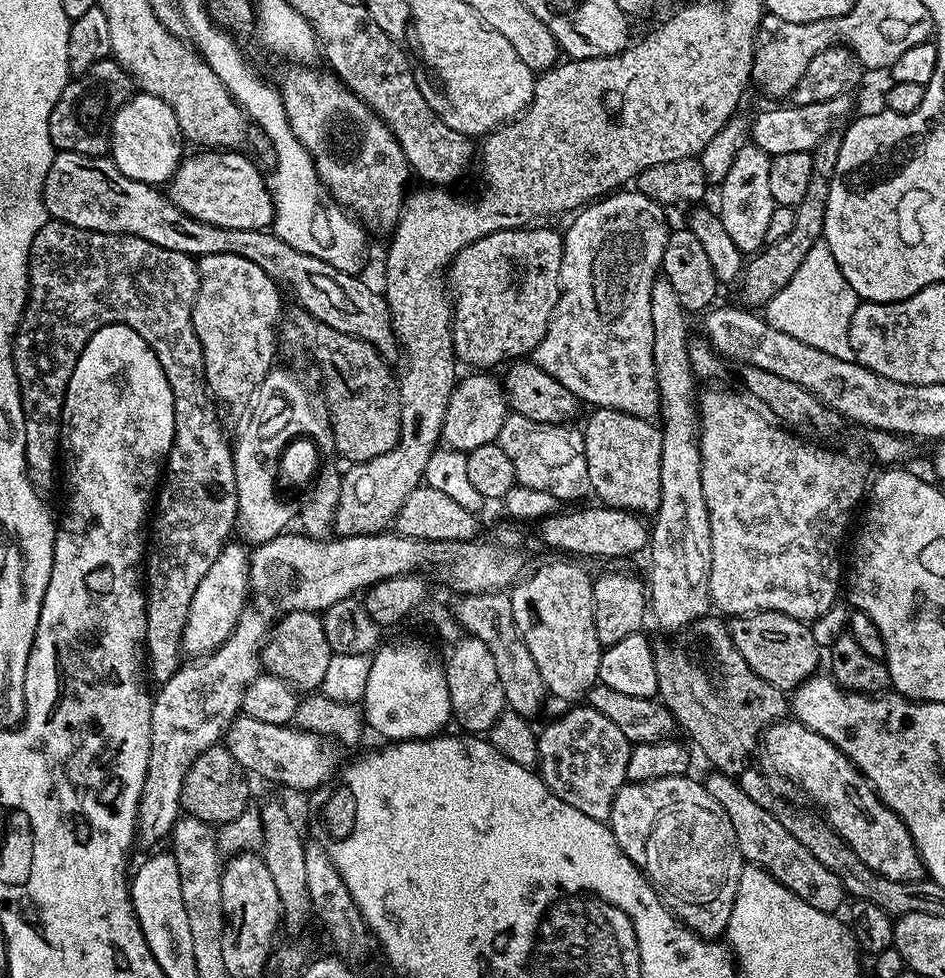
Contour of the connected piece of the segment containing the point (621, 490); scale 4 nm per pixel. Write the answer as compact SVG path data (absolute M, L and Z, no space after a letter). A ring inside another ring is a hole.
M596 408L582 424L584 433L584 453L586 454L586 474L591 495L597 496L605 508L617 508L637 514L655 514L662 498L662 438L663 431L655 428L652 420L643 420L613 408Z

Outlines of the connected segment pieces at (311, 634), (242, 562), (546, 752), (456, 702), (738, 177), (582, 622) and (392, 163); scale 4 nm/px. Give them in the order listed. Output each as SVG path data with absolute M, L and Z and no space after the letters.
M286 612L279 617L281 620L269 631L262 649L262 668L265 673L282 679L296 690L319 689L326 678L326 666L330 666L330 658L334 655L330 642L326 642L323 619L315 612Z
M229 542L214 558L214 566L206 570L206 578L198 582L198 590L194 590L194 602L190 604L190 614L186 618L186 626L182 634L182 648L189 657L199 658L222 646L226 638L234 630L238 618L246 610L244 598L248 594L248 558L250 552L243 543Z
M572 706L569 712L561 714L557 720L552 720L543 729L538 732L538 750L540 751L540 762L538 765L539 775L542 777L544 784L550 789L555 796L562 798L574 810L582 810L595 820L607 821L612 814L612 803L618 794L618 790L628 780L626 766L630 762L630 754L633 745L628 743L626 734L618 730L614 722L610 722L605 714L600 714L598 710L582 706Z
M465 635L464 640L457 639L448 660L444 664L444 677L450 690L451 719L461 724L468 734L484 734L496 719L506 711L502 682L498 679L498 669L494 666L494 658L490 650L486 650L486 642Z
M751 142L742 146L742 150L738 150L738 155L734 157L734 166L730 166L726 178L718 186L720 192L720 206L718 213L722 220L722 225L727 231L728 237L737 246L737 250L743 254L756 254L765 247L764 239L766 238L766 229L770 223L770 214L774 214L774 210L778 205L774 202L774 198L770 194L770 162L772 157L766 154L766 150L762 150L756 144Z
M556 559L560 560L542 565L533 576L525 575L510 595L514 622L534 658L534 666L538 666L538 674L542 674L545 689L560 700L576 702L600 678L602 646L594 634L593 577L575 559Z
M316 66L288 67L292 68L285 70L284 77L278 83L278 91L284 103L286 118L290 122L290 130L294 130L298 142L302 142L304 149L311 154L320 180L349 213L355 214L361 221L368 220L369 229L391 229L404 206L404 187L408 184L408 176L410 177L408 159L406 154L402 154L402 146L398 146L394 134L384 125L382 117L369 104L358 99L339 76L328 70L319 72L312 68Z

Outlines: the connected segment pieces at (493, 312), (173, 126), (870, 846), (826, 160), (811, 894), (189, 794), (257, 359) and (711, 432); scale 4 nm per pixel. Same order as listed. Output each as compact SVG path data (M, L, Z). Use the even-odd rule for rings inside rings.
M525 226L523 228L503 228L501 232L492 232L483 236L478 242L466 246L452 258L446 272L446 283L450 289L450 299L454 305L454 319L452 322L452 338L455 348L455 358L461 365L473 364L476 370L492 370L495 364L515 361L517 358L527 357L542 342L546 330L552 321L554 310L558 306L560 297L560 271L562 270L562 254L564 253L564 237L552 228L536 228L540 226Z
M141 91L139 95L133 95L118 111L112 113L110 159L113 164L118 166L118 170L122 170L122 174L126 174L126 178L134 178L143 184L164 186L176 173L176 167L179 166L185 155L186 144L180 135L178 118L174 118L174 110L170 110L170 106L166 102L162 102L162 98L151 96L148 92Z
M785 718L763 729L762 752L763 748L765 762L782 779L797 784L817 804L815 807L822 813L823 819L827 820L829 826L851 846L854 854L858 854L858 858L866 862L866 866L873 868L879 876L885 876L891 880L925 879L924 861L920 859L918 850L914 846L914 838L910 838L910 830L906 830L902 818L884 805L880 795L872 789L870 781L829 740L822 738L817 732L811 732L799 720Z
M829 134L821 138L818 146L811 151L810 186L806 186L806 195L802 197L802 202L796 204L796 217L790 234L784 235L779 242L767 245L763 251L753 255L747 261L738 287L740 286L741 298L745 300L741 301L749 309L760 310L767 306L776 297L778 290L782 290L782 286L786 286L786 282L790 282L790 278L794 278L794 270L798 270L798 266L802 266L806 254L810 254L810 246L821 243L824 235L826 202L830 194L830 182L834 178L834 166L838 166L839 149L839 135Z
M715 770L709 773L702 780L704 789L710 794L710 798L714 798L714 802L718 802L718 806L722 806L726 818L730 818L736 845L745 861L766 870L775 880L782 882L786 890L798 894L798 898L802 898L806 906L835 913L836 907L846 900L844 887L842 882L838 882L838 877L831 870L826 870L826 866L822 866L822 862L818 862L818 858L814 858L814 854L810 854L810 850L806 850L806 846L802 846L802 842L798 842L798 838L794 838L794 834L786 830L786 826L782 826L777 816L758 806L758 802L754 802L754 798L750 798L750 794L733 777Z
M208 748L193 762L182 782L181 809L187 815L196 816L213 826L234 822L234 818L249 811L248 780L250 781L249 773L230 755L227 748Z
M206 254L199 257L198 267L200 285L192 304L192 325L204 351L204 383L221 425L236 426L245 419L254 390L258 390L274 367L272 359L278 349L278 325L282 319L282 292L262 266L254 266L250 258L242 258L238 254Z
M712 386L709 392L701 391L698 396L700 414L700 465L702 466L702 494L706 498L706 510L710 518L710 598L712 608L725 617L751 616L754 612L781 612L795 620L813 622L826 614L837 603L842 592L842 560L840 564L840 543L848 532L852 511L861 507L870 488L868 468L856 456L844 452L831 452L816 444L807 444L807 439L793 434L787 427L773 422L747 395L731 392L728 386Z

